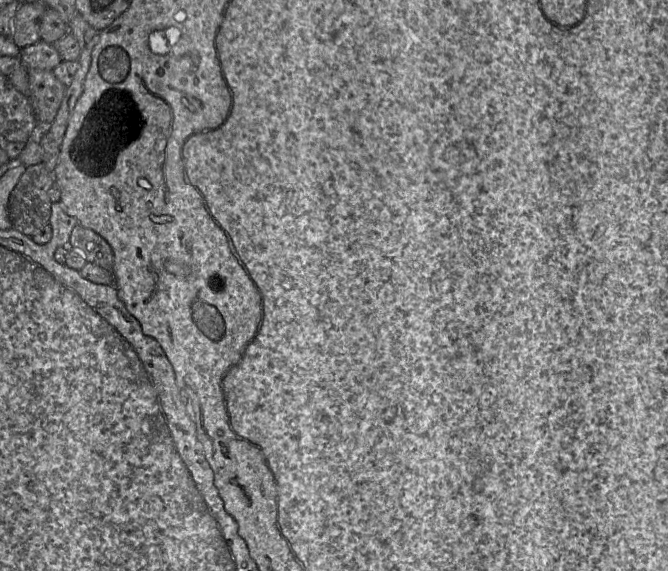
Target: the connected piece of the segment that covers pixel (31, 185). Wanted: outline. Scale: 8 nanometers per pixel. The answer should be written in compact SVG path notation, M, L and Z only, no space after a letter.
M44 164L26 167L9 196L12 228L31 238L49 225L52 202L48 191L54 182L53 173Z

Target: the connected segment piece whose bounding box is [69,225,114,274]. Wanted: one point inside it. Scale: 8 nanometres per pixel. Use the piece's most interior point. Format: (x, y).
(96, 250)

